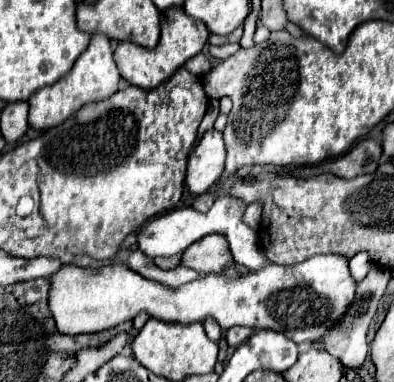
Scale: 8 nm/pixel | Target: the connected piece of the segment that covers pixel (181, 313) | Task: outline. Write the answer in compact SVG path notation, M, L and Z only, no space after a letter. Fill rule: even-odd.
M314 254L312 258L292 264L292 266L276 266L266 264L260 270L252 270L246 276L230 278L226 274L206 274L202 278L196 278L188 284L182 284L178 288L166 288L160 282L148 280L140 274L136 274L130 268L124 268L124 264L112 264L112 266L100 266L100 268L80 268L76 264L66 264L56 272L54 278L50 278L50 312L56 320L56 326L60 332L76 336L84 332L102 332L108 328L114 328L126 320L134 320L140 312L148 312L156 320L172 322L172 324L194 324L204 322L208 318L216 320L226 332L232 326L246 324L256 330L274 330L286 334L296 344L300 342L314 342L324 336L324 332L344 314L344 308L354 300L356 282L350 276L348 260L336 254Z

